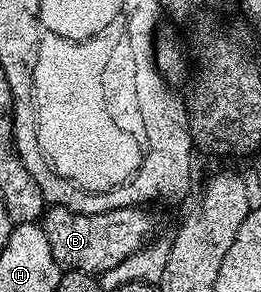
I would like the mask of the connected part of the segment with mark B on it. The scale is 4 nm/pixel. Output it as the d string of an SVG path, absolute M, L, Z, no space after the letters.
M62 203L50 206L41 224L45 239L49 239L49 251L53 251L53 259L57 259L60 270L76 269L98 275L117 267L117 263L123 263L152 240L155 221L147 212L143 207L121 207L103 213L78 213Z

